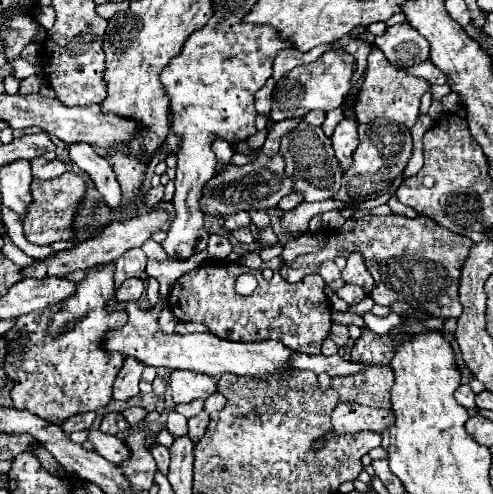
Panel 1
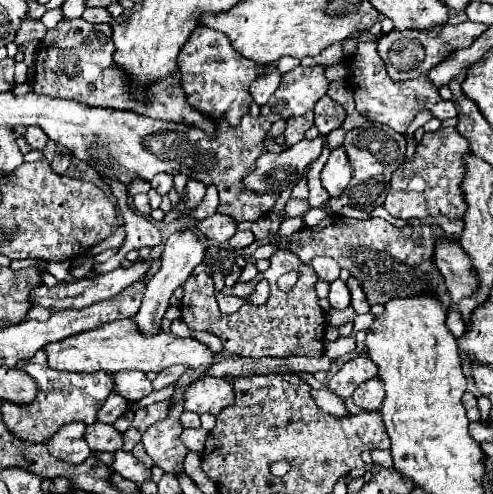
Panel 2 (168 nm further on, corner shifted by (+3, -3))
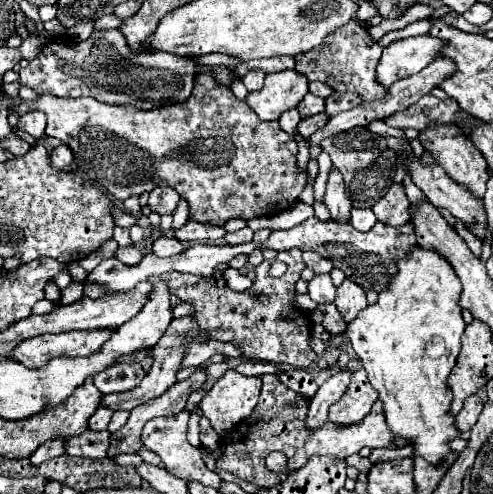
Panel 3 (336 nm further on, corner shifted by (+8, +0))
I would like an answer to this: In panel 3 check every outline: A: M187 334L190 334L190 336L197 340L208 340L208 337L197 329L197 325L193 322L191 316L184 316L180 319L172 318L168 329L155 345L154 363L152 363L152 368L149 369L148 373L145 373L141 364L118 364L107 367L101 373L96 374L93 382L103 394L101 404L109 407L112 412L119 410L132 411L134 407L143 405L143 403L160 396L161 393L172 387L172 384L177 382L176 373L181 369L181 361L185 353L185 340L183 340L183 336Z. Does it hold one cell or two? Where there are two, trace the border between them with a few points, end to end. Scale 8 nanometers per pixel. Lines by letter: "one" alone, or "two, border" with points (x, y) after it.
A: two, border (145, 373), (141, 380), (132, 388), (103, 395)

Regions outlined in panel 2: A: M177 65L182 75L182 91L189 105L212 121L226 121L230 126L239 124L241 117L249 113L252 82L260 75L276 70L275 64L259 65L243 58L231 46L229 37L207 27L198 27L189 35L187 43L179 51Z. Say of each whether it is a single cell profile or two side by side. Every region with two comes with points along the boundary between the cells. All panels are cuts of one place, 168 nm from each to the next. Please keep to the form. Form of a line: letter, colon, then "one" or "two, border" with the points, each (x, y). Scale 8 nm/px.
A: one

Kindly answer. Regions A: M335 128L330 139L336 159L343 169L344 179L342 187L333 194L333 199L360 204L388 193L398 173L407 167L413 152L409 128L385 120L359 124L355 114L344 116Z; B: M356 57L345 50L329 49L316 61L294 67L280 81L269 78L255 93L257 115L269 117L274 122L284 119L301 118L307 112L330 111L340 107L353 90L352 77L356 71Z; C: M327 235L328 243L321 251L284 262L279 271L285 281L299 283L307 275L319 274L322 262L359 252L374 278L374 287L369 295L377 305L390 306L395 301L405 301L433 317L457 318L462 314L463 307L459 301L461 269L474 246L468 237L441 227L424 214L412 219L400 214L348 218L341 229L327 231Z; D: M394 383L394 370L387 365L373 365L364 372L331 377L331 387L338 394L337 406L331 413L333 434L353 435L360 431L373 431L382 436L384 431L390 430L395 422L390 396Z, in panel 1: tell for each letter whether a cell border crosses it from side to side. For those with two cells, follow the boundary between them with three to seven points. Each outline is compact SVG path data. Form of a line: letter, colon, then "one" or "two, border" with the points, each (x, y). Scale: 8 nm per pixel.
A: two, border (359, 124), (356, 132), (359, 142), (352, 153), (350, 165), (343, 172)
B: two, border (275, 82), (272, 89), (269, 116)
C: one
D: two, border (338, 401), (365, 405), (391, 408)

